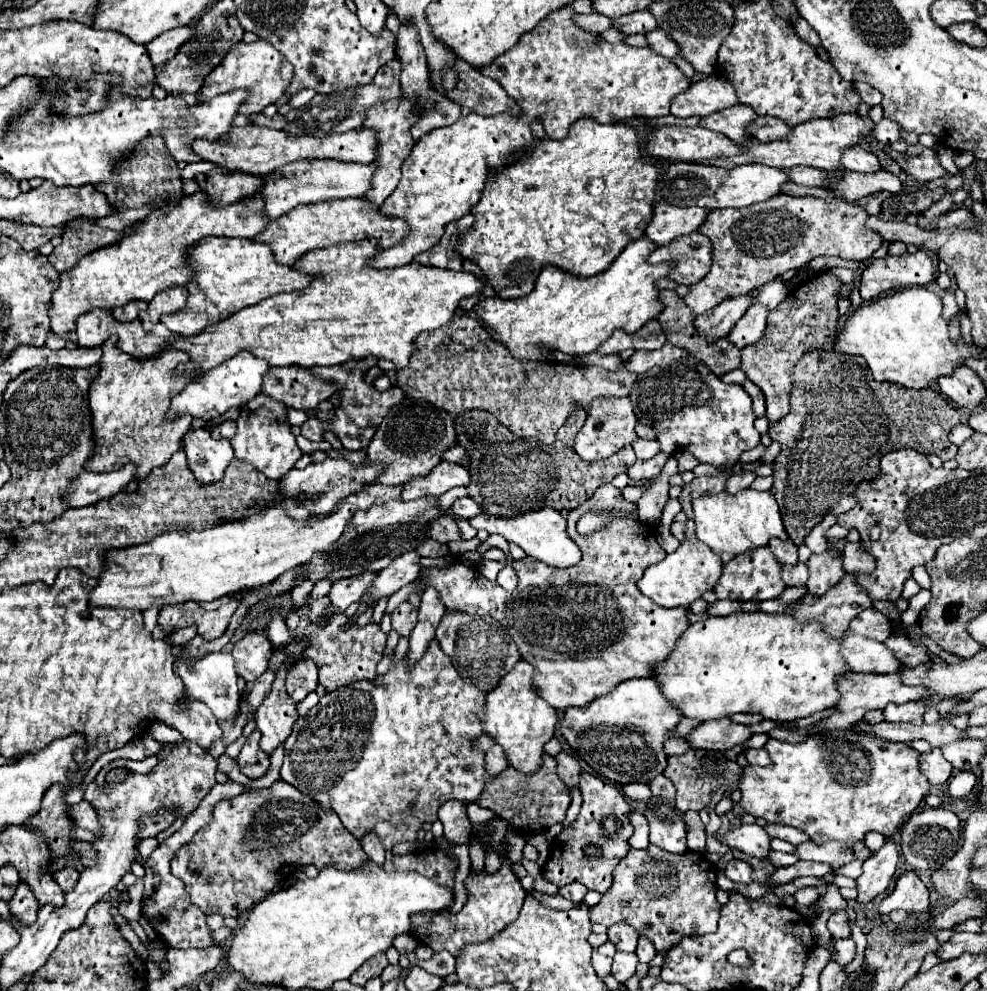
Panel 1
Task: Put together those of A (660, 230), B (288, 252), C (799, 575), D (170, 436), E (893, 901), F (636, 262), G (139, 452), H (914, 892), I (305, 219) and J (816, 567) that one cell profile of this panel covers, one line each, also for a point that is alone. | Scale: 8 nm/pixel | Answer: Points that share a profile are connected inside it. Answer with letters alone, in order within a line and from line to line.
A
B I
C
D G
E H
F
J

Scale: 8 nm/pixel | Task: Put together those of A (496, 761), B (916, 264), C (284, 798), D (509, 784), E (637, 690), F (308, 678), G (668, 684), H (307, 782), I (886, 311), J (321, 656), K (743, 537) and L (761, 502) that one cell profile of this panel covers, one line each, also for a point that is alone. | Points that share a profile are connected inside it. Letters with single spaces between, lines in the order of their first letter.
A
B
C
D
E
F
G
H
I
J
K L

